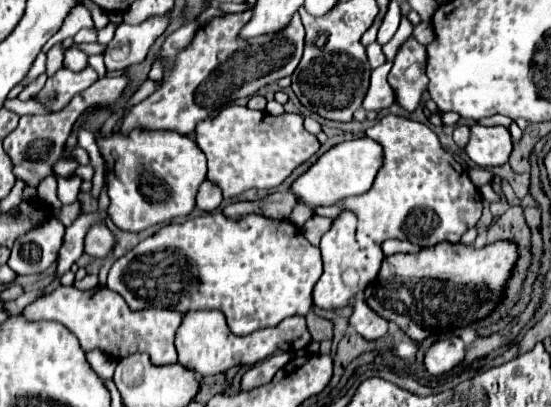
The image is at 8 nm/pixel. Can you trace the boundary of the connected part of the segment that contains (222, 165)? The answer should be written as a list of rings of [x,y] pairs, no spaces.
[[[224,106],[214,118],[206,118],[196,126],[196,144],[208,158],[208,182],[222,190],[224,198],[232,198],[250,188],[274,188],[292,174],[296,166],[306,162],[320,150],[320,142],[314,134],[304,128],[302,114],[280,114],[272,116],[268,112],[254,112],[246,106]]]

